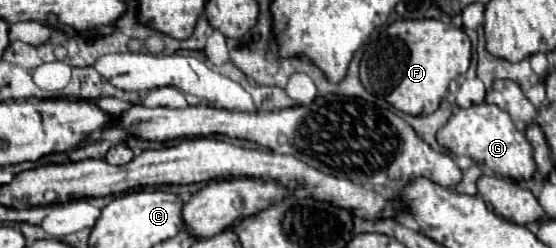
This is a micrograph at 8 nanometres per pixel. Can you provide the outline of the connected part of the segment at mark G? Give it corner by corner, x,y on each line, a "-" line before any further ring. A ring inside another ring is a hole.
475,104
467,110
459,108
449,118
449,122
437,132
437,142
445,148
449,148
453,154
465,154
473,162
485,166
487,170
501,174
503,178
513,178
515,182
531,180
537,166
533,160
533,146
525,138
523,132
519,132
509,118
505,110
493,104

